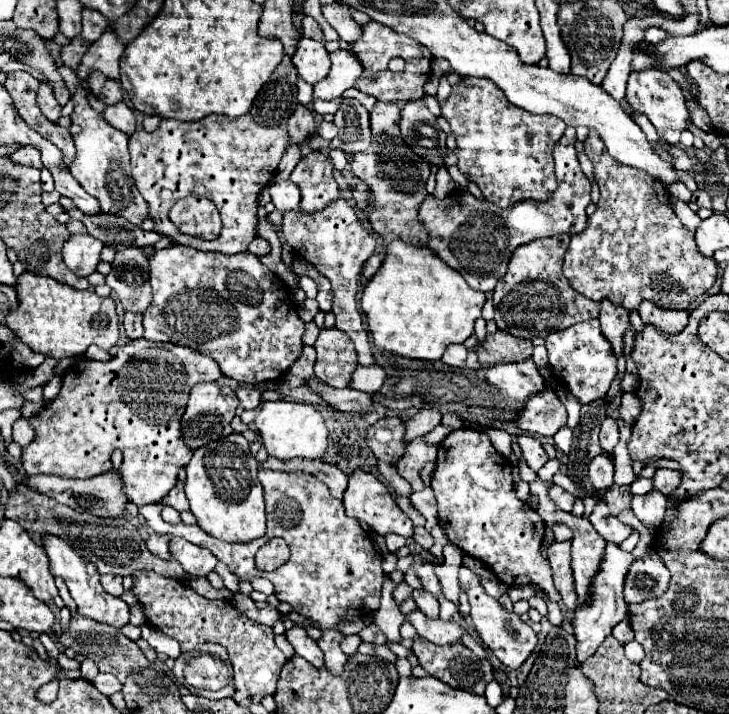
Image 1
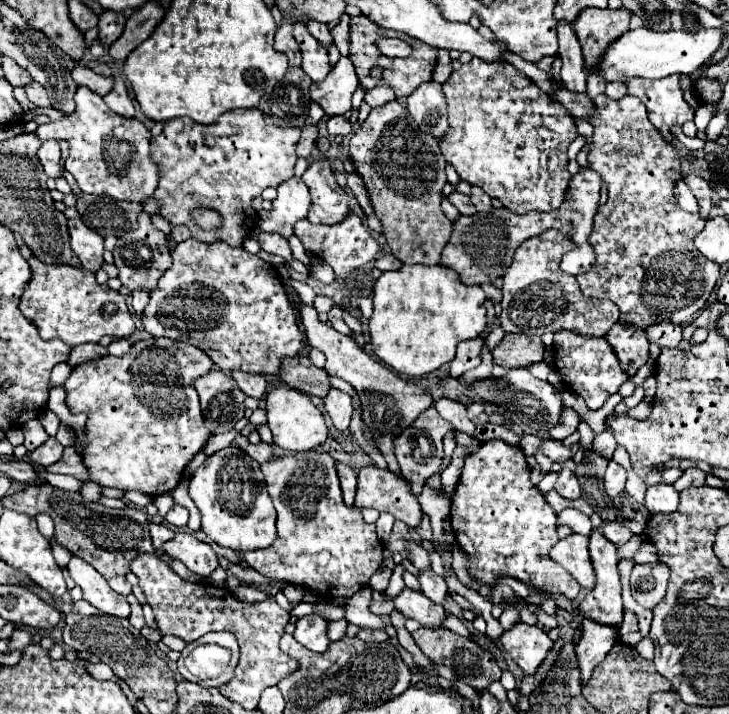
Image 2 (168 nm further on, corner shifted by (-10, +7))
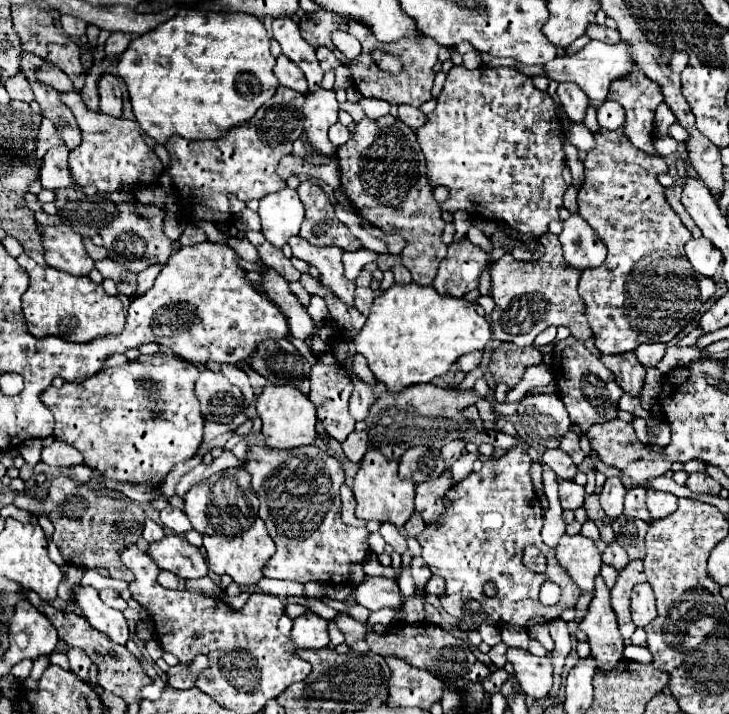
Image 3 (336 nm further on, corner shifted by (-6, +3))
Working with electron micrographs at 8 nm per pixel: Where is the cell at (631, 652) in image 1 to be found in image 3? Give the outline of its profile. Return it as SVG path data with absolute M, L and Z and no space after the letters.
M627 646L625 658L639 662L639 664L651 664L651 652L647 648L641 648L641 646Z

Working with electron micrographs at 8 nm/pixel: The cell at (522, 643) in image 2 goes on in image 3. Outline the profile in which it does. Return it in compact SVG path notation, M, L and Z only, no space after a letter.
M509 648L507 660L515 666L515 674L521 682L521 690L531 698L545 698L553 684L551 658L537 658L529 650Z

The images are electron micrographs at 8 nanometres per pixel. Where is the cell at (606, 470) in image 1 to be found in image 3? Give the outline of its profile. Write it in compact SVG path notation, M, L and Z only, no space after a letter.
M607 478L601 494L599 494L599 502L603 512L615 520L623 514L623 498L625 498L625 490L623 484L619 482L619 478Z

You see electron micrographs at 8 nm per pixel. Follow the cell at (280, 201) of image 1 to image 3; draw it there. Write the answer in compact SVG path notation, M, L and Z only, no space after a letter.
M283 188L275 194L261 198L257 214L261 218L263 224L261 232L265 234L265 238L273 246L281 248L289 242L291 236L299 234L305 210L303 204L299 202L297 190Z

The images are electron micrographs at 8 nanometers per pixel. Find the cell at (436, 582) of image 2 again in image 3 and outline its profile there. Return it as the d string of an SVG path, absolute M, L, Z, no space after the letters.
M413 556L413 560L411 560L411 574L413 574L413 580L415 580L415 584L419 588L423 588L425 582L429 580L431 570L427 570L427 564L423 562L421 556Z

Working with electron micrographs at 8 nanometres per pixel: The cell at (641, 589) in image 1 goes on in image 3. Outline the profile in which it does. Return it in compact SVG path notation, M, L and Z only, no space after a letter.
M637 584L631 592L631 614L633 614L633 624L637 628L647 626L655 616L655 596L649 584Z

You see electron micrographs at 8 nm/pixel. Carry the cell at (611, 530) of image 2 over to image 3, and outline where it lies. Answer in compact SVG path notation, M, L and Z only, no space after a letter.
M613 542L613 544L609 544L605 548L605 552L603 552L603 564L613 566L617 572L621 572L627 566L627 562L629 562L627 560L627 552L617 542Z

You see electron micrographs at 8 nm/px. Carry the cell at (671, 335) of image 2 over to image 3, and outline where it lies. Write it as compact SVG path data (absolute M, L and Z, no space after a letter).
M643 344L643 346L639 346L637 350L635 350L635 356L637 356L637 360L639 360L639 364L641 366L645 366L645 368L649 368L649 366L657 366L659 364L659 360L663 358L663 354L665 354L665 348L667 346L663 346L663 344Z

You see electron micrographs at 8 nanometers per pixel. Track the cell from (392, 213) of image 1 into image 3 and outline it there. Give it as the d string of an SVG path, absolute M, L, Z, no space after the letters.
M389 114L377 120L363 118L355 126L349 142L337 148L337 158L341 192L371 226L387 234L401 234L407 240L401 262L409 268L419 286L429 286L437 274L439 262L447 254L447 244L441 242L445 222L431 194L431 186L427 186L427 164L423 162L415 132Z

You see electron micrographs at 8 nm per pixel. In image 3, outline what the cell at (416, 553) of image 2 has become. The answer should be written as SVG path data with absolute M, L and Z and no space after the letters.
M383 522L381 524L381 536L385 538L385 542L395 550L395 552L399 552L399 554L403 554L405 550L407 550L407 542L405 542L405 536L395 528L395 526L391 526L389 522Z

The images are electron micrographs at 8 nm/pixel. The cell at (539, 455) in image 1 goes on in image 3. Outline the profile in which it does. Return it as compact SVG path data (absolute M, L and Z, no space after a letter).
M547 450L541 456L541 460L557 474L557 478L563 478L563 480L573 480L575 474L579 472L579 468L573 464L573 460L563 450Z

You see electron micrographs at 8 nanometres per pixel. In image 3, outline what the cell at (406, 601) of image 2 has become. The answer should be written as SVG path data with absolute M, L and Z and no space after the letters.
M365 578L359 586L355 586L355 602L365 606L367 610L393 608L399 610L405 602L397 582L393 578Z

